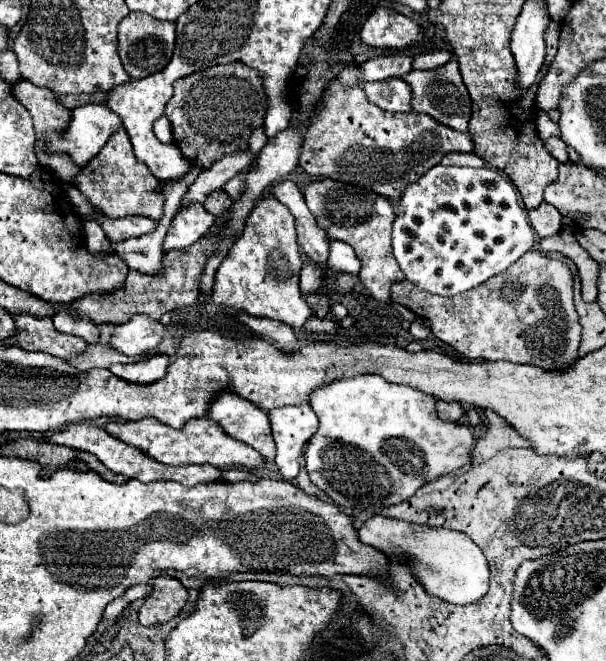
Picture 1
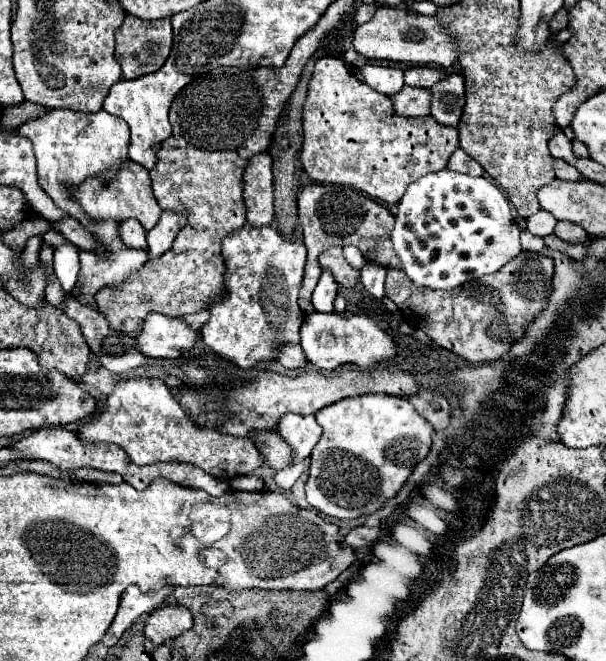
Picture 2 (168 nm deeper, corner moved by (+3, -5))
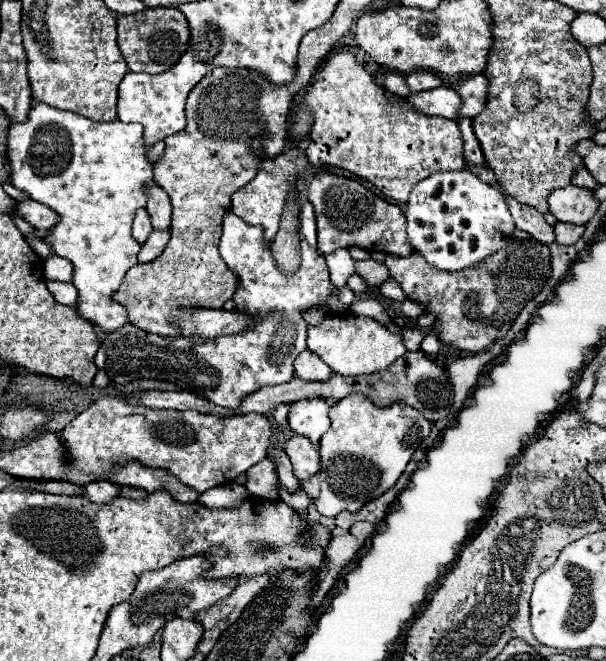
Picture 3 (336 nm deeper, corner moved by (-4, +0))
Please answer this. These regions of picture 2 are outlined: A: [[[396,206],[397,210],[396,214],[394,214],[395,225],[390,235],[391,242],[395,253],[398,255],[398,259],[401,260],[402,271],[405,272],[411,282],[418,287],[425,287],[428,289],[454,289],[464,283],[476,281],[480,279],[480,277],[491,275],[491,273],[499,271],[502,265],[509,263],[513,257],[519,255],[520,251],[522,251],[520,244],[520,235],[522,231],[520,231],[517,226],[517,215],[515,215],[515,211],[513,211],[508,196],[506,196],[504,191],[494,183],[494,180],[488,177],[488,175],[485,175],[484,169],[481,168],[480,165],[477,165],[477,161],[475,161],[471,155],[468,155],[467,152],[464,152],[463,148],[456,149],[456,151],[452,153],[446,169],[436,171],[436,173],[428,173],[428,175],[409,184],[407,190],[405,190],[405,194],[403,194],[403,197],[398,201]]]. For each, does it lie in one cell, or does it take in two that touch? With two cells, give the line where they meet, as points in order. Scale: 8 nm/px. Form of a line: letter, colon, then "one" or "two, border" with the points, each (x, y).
A: two, border (447, 168), (475, 176), (484, 175)

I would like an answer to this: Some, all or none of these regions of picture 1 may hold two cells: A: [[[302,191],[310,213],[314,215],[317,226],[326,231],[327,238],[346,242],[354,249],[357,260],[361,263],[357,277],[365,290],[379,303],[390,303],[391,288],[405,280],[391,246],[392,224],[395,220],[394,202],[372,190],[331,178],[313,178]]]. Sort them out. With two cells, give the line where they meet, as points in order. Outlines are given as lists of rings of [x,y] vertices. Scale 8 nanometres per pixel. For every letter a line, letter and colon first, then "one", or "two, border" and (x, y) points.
A: one

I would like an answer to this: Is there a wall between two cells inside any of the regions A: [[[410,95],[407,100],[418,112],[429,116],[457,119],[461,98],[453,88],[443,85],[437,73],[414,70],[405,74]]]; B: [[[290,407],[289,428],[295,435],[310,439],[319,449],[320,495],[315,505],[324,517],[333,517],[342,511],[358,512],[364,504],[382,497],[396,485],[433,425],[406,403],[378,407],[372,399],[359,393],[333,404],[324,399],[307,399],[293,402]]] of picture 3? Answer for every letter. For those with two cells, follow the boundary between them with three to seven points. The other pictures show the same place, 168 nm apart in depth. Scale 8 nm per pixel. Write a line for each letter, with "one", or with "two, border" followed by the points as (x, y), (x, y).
A: two, border (442, 85), (426, 89), (411, 93)
B: two, border (330, 404), (327, 411), (330, 426), (319, 439), (318, 447)

